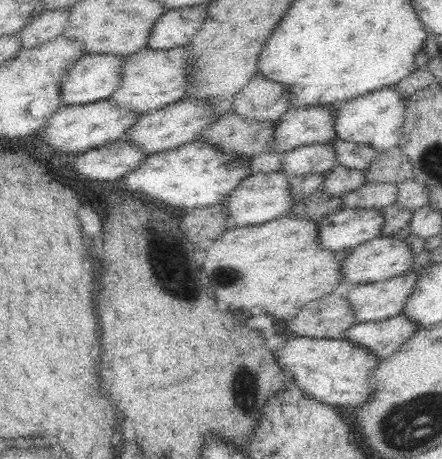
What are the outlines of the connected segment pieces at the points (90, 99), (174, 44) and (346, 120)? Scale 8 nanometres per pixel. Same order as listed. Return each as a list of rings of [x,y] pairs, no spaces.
[[[85,54],[64,72],[59,82],[61,106],[93,104],[107,98],[119,87],[121,81],[122,56],[113,54]]]
[[[207,5],[165,11],[156,20],[145,46],[152,50],[185,47],[202,28]]]
[[[386,87],[338,105],[333,116],[334,138],[367,146],[378,153],[396,148],[402,136],[403,114],[406,109],[404,102],[407,102],[406,97],[400,95],[394,87]]]

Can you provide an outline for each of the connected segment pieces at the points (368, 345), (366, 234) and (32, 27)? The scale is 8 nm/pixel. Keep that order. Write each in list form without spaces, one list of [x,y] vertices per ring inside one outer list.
[[[398,314],[378,322],[354,323],[341,338],[350,344],[369,350],[376,358],[390,356],[418,330],[413,322]]]
[[[339,208],[317,223],[317,242],[328,252],[349,251],[376,238],[382,223],[379,210]]]
[[[70,9],[44,10],[32,22],[25,24],[17,34],[19,48],[36,50],[42,44],[55,40],[64,32],[64,25],[69,17]]]

